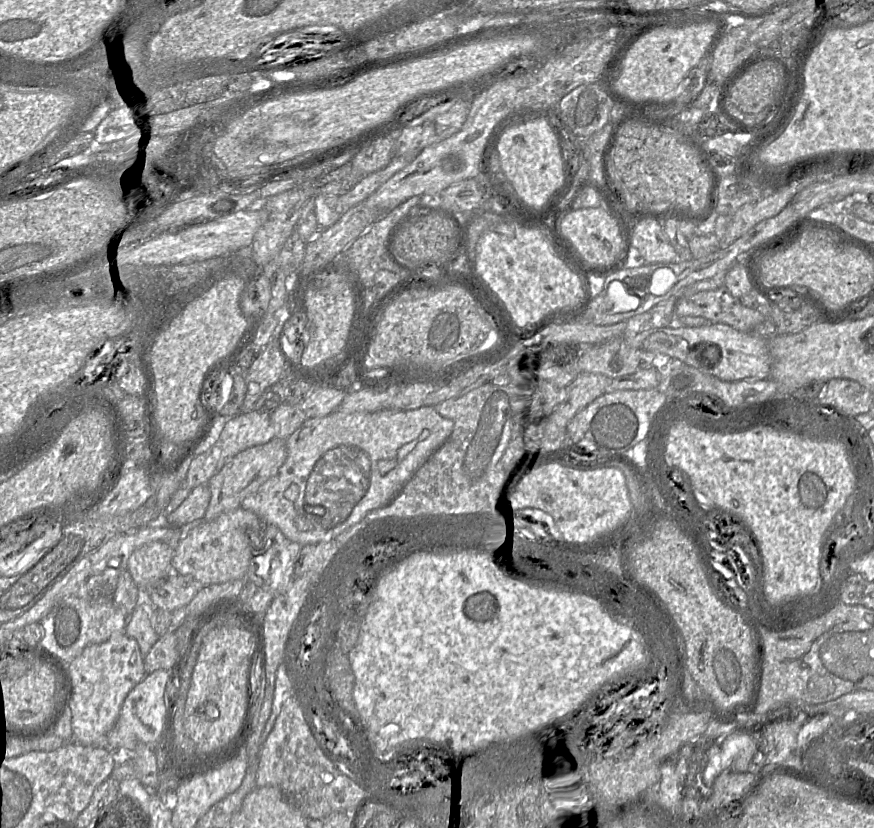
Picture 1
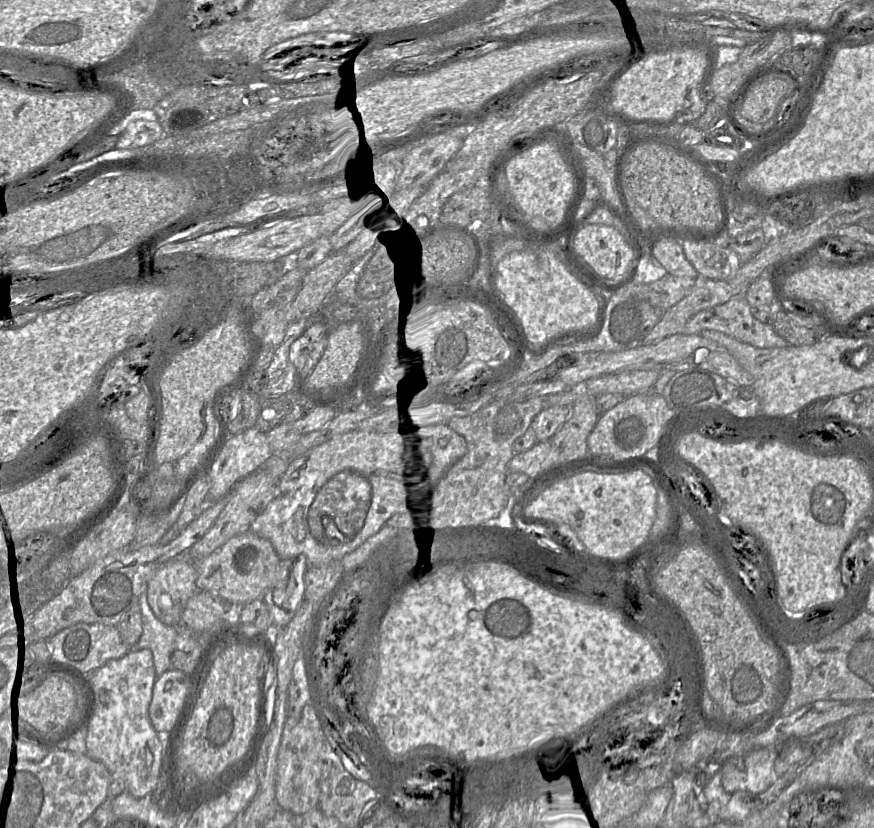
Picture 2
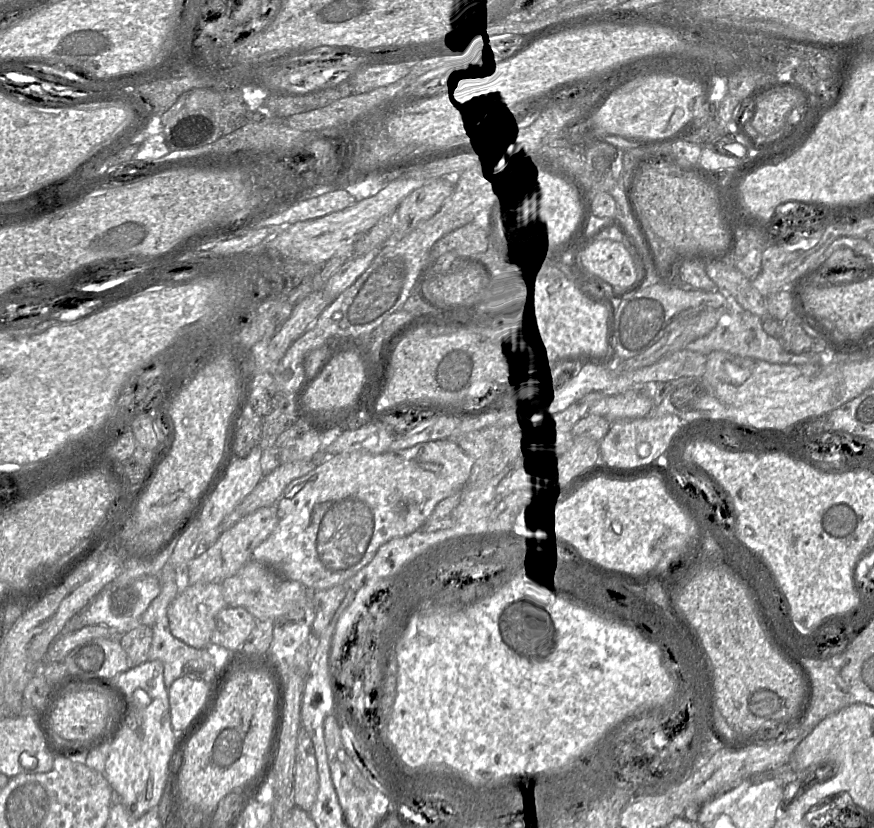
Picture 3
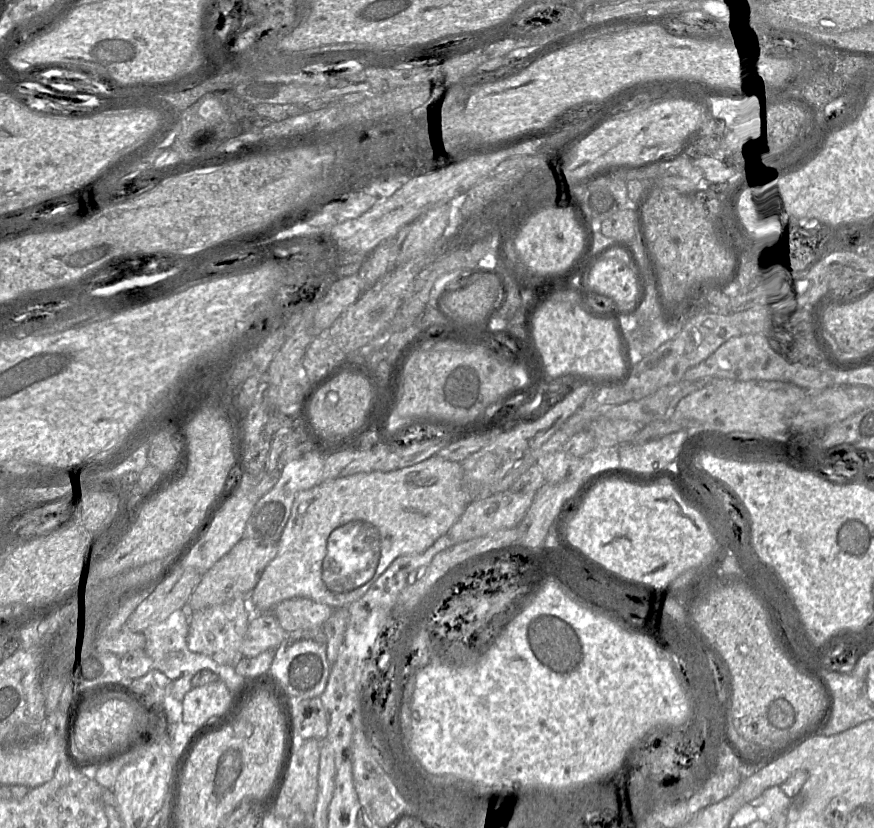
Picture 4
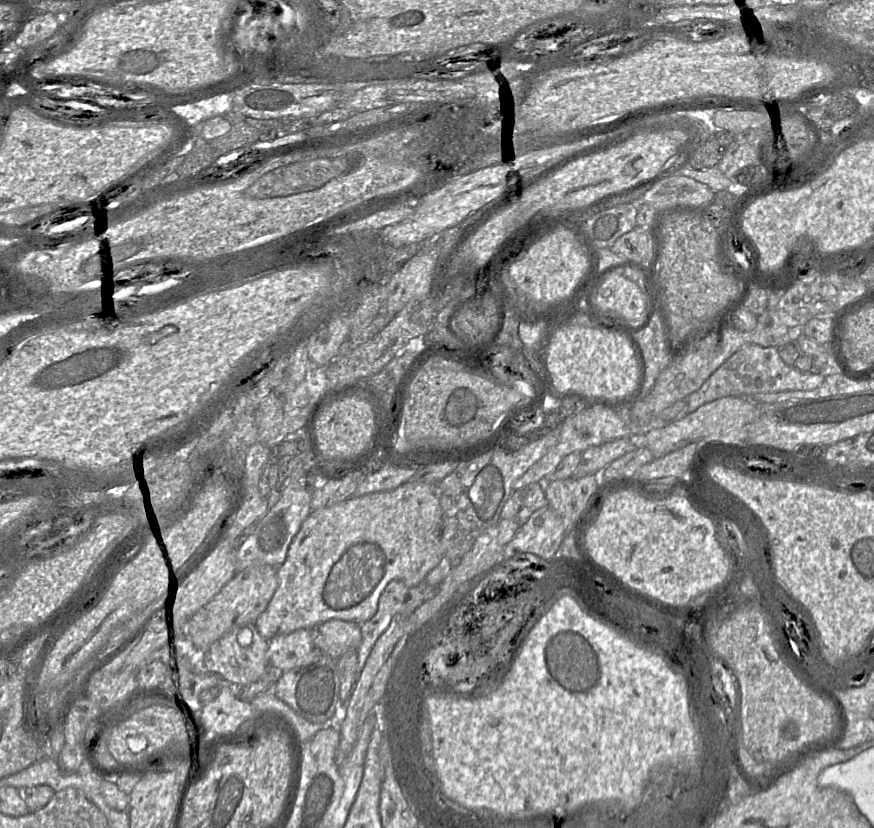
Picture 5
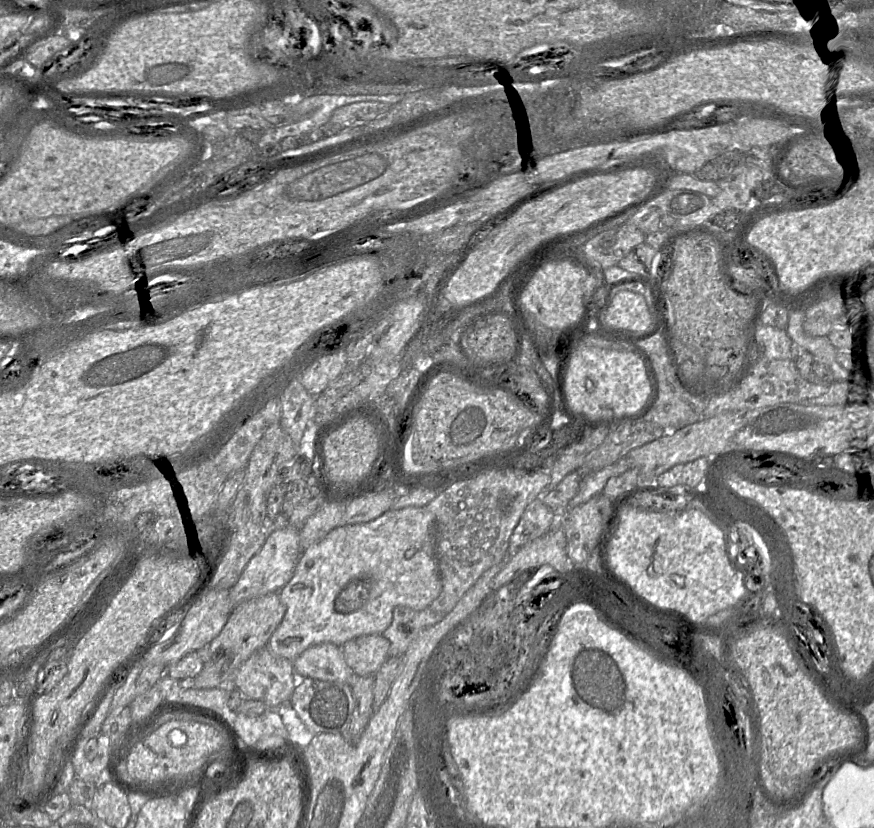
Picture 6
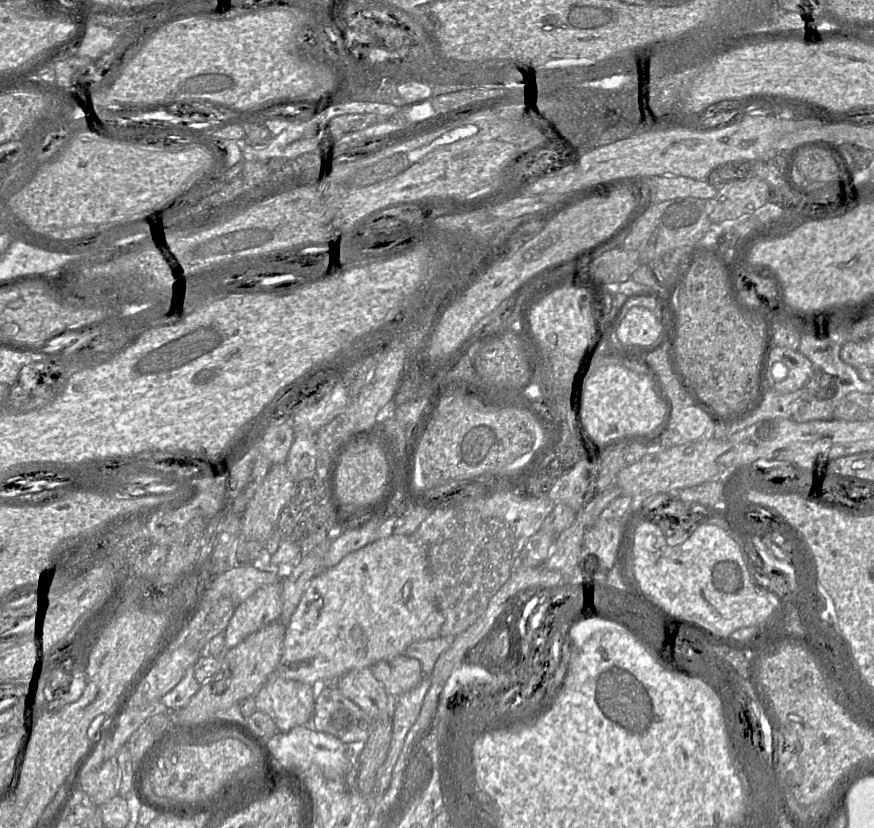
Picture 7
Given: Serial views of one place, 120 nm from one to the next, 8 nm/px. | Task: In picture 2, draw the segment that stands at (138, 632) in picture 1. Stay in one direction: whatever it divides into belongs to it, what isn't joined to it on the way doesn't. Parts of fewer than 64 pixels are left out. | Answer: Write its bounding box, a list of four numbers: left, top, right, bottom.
[138,596,178,677]

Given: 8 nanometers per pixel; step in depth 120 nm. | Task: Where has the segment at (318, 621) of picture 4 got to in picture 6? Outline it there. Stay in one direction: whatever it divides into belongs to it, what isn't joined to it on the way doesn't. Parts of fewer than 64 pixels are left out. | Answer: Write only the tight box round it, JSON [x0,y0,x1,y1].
[340,635,390,675]

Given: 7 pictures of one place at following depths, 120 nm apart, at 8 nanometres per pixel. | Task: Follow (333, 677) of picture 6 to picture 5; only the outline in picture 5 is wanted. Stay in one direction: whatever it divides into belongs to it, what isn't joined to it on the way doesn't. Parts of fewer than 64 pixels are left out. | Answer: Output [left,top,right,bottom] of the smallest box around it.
[268,629,322,671]

